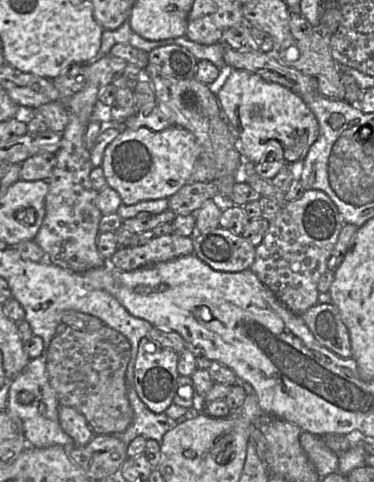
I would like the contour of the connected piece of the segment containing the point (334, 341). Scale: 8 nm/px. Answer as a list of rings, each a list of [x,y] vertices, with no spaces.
[[[317,303],[300,317],[320,346],[341,358],[352,356],[348,329],[333,303]]]

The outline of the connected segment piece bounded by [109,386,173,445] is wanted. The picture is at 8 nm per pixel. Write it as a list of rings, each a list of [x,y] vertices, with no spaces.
[[[129,386],[127,395],[134,414],[132,423],[124,432],[109,435],[117,435],[125,445],[137,436],[160,443],[165,433],[173,426],[173,421],[169,420],[165,413],[155,414],[150,411],[140,400],[133,386]]]

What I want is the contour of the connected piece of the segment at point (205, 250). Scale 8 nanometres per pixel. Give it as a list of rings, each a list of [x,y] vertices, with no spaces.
[[[228,229],[195,232],[192,241],[193,253],[215,271],[241,272],[254,262],[255,247]]]

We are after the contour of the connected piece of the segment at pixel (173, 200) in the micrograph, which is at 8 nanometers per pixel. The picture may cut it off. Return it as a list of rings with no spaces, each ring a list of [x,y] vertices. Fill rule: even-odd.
[[[213,182],[187,183],[169,199],[169,209],[176,215],[195,214],[202,204],[218,195],[218,188]]]

